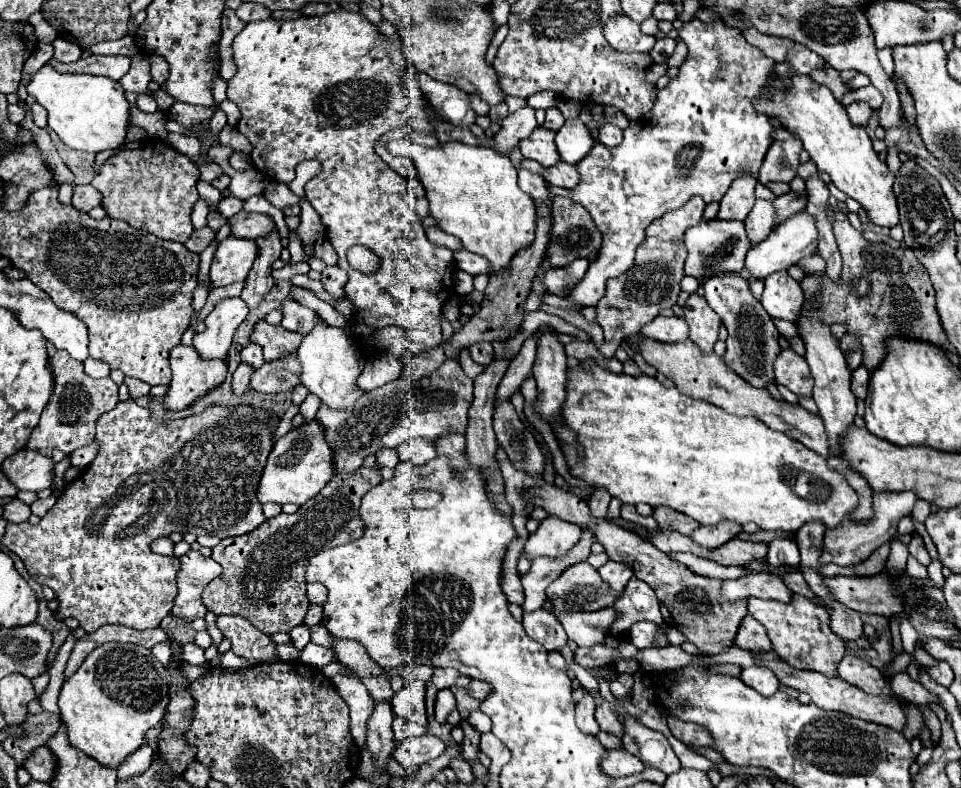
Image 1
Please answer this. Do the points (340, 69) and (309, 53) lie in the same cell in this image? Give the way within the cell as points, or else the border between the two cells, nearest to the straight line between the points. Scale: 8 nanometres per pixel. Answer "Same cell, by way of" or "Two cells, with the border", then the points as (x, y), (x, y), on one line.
Same cell, by way of (325, 62)

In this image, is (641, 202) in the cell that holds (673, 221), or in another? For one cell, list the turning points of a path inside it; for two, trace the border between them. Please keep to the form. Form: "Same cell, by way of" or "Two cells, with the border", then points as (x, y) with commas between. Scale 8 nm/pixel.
Two cells, with the border (639, 247), (644, 241), (646, 228), (654, 220), (661, 218), (668, 212), (680, 209), (694, 196), (701, 196), (704, 202), (707, 203)

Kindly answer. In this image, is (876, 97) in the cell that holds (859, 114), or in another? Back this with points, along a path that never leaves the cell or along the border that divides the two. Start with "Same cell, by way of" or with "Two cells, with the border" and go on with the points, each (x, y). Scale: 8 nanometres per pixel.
Two cells, with the border (846, 107), (849, 106), (849, 103), (852, 103), (853, 101), (862, 101), (866, 104), (869, 104), (873, 108), (873, 111), (875, 113)

